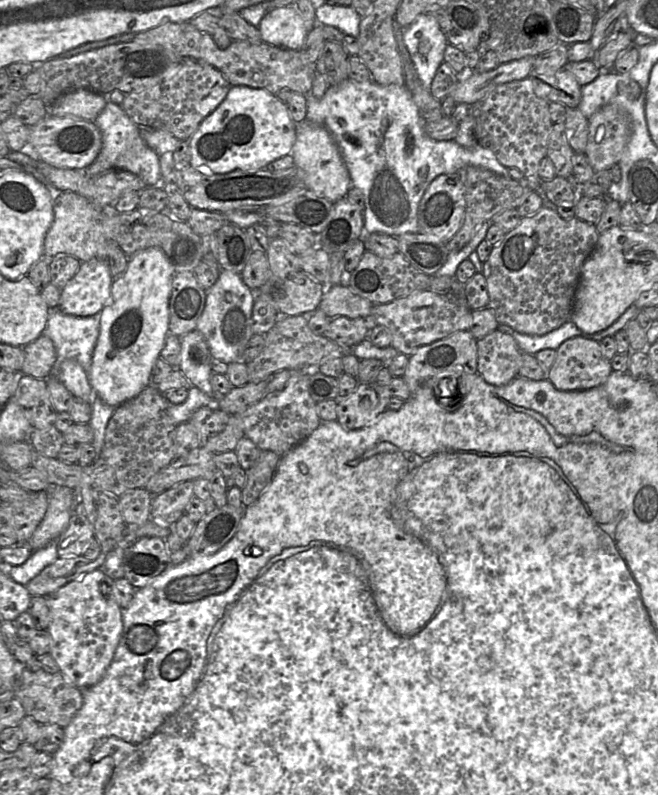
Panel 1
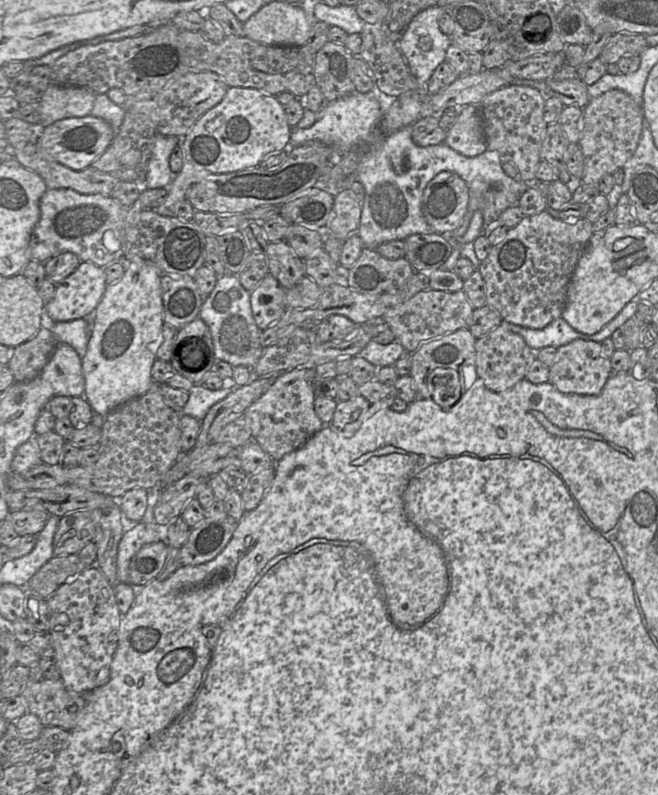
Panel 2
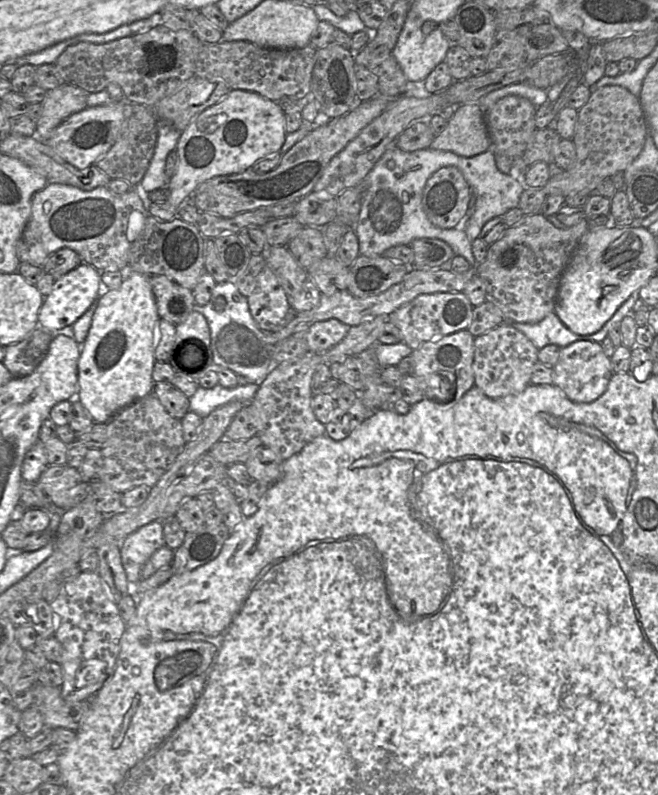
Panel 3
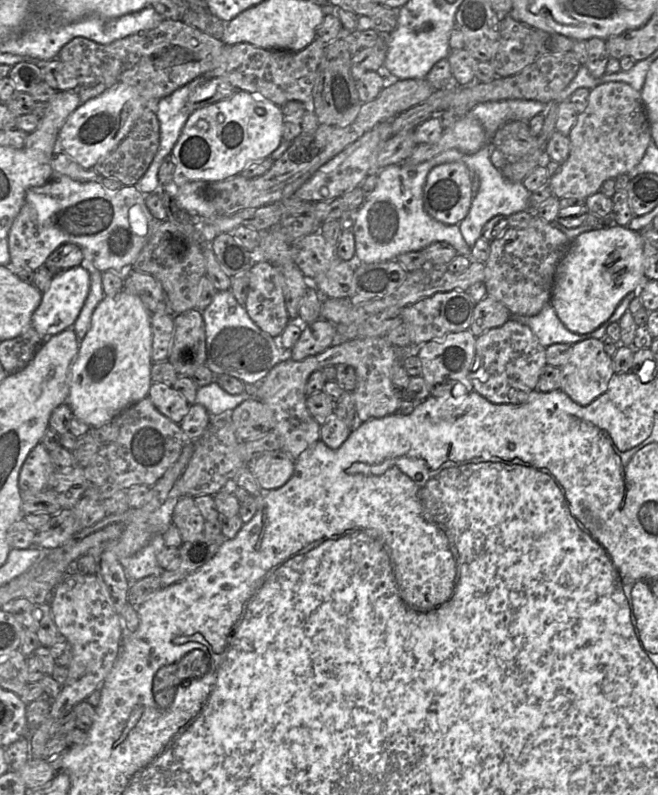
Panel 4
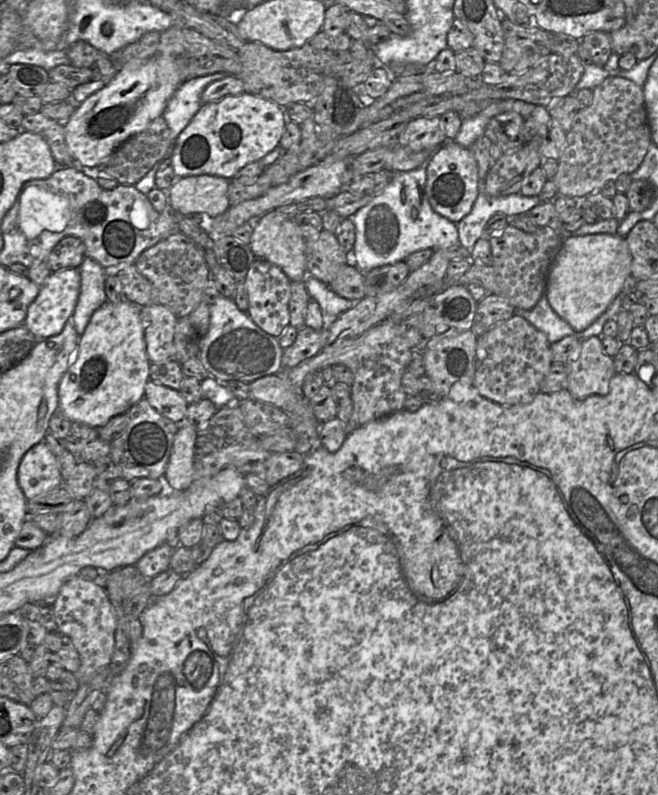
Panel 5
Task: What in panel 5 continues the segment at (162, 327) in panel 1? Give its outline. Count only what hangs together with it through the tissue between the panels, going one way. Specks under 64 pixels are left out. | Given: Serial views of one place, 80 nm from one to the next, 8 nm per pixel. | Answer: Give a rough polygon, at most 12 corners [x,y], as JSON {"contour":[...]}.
{"contour":[[108,300],[58,384],[71,422],[104,426],[144,398],[140,307]]}

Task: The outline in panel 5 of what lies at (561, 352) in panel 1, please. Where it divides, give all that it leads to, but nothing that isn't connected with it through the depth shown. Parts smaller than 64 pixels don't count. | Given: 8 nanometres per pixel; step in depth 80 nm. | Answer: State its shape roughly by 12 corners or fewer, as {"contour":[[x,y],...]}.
{"contour":[[598,336],[582,341],[567,363],[566,391],[577,399],[605,396],[613,357]]}

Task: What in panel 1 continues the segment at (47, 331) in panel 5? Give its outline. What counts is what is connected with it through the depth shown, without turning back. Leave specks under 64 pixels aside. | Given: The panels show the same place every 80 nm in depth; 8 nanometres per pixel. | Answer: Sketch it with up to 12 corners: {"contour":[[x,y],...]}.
{"contour":[[106,260],[81,262],[61,289],[65,314],[93,316],[111,295]]}

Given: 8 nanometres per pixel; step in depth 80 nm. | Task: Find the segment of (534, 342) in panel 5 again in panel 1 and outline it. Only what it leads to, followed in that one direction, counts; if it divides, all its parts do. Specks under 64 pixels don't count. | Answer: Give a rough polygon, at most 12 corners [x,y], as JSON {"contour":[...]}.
{"contour":[[497,329],[477,340],[478,372],[490,385],[519,377],[523,354]]}

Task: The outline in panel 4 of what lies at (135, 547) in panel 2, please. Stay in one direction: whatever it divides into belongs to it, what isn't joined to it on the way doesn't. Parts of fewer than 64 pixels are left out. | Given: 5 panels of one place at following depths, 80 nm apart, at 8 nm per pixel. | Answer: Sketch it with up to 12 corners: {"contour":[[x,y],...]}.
{"contour":[[156,534],[136,554],[119,559],[130,581],[159,574],[166,547]]}

